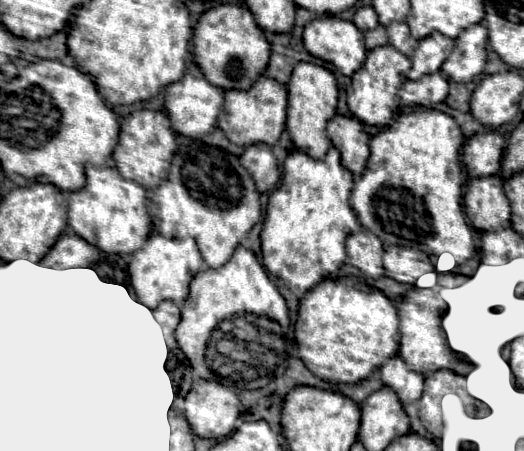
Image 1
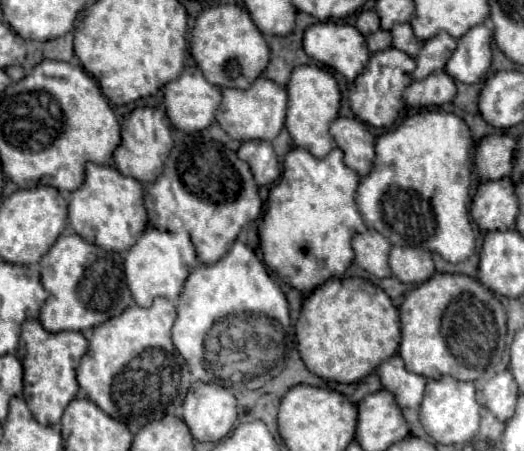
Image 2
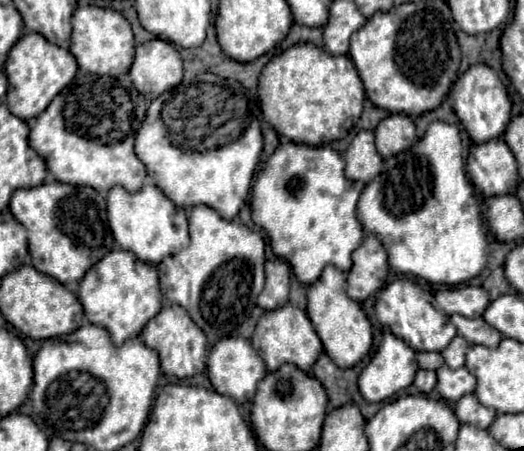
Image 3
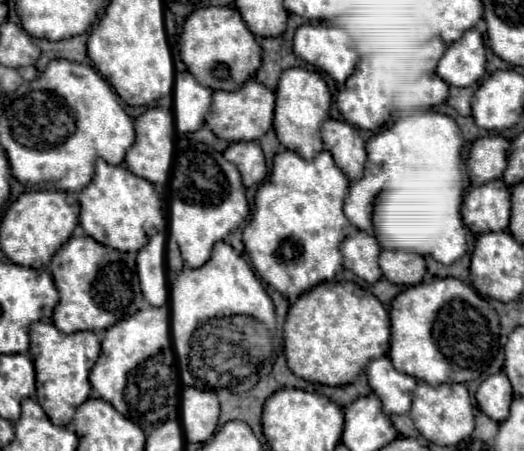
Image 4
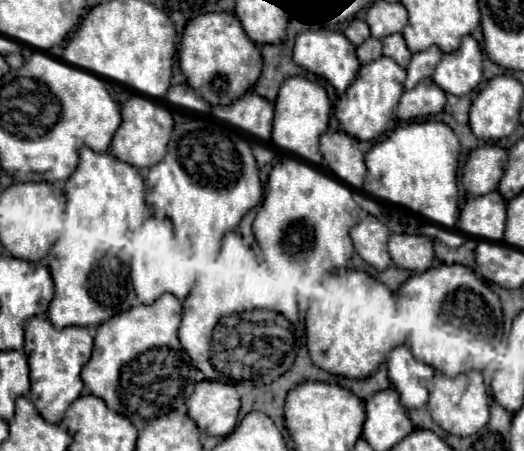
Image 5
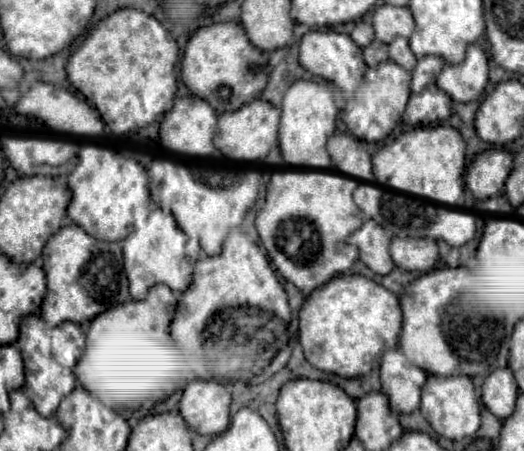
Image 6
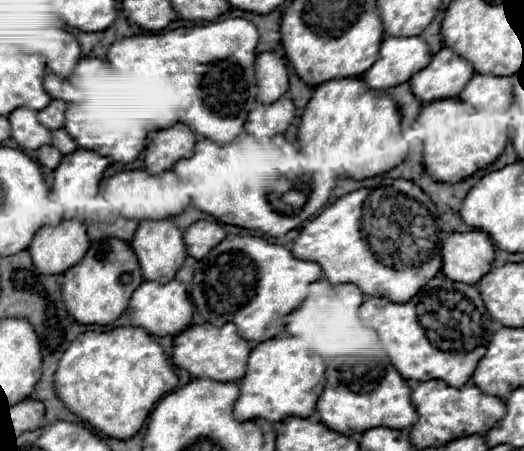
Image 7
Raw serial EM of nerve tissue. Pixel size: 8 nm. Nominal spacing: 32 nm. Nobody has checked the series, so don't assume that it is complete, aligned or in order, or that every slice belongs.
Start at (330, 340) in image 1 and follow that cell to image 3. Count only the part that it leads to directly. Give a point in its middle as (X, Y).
(313, 97)

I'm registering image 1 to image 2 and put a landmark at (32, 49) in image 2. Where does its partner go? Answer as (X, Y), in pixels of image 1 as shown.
(24, 48)

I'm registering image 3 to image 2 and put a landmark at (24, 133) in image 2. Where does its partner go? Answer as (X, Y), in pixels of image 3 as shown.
(66, 391)

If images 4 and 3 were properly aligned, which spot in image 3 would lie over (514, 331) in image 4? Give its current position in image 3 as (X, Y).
(468, 32)

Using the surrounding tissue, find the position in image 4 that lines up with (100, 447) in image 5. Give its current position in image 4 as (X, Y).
(108, 450)

